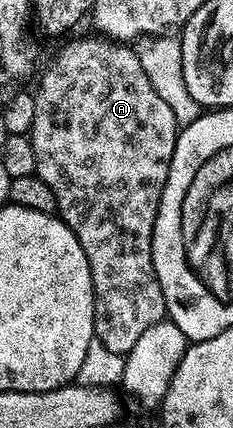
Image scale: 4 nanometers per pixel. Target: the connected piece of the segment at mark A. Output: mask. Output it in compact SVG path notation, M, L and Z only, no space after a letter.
M104 36L97 38L77 38L69 42L49 62L49 67L41 74L37 82L37 90L33 94L35 100L35 120L31 124L28 136L31 140L31 148L35 148L35 164L37 165L37 177L55 192L57 201L56 213L61 221L66 222L75 232L75 240L83 248L87 256L87 264L91 268L91 280L93 281L93 337L108 348L111 352L122 356L131 352L131 348L138 343L139 336L146 332L147 328L166 317L165 301L163 300L163 288L155 276L155 264L153 263L153 229L157 219L157 209L163 196L163 188L167 184L167 176L171 168L171 156L175 152L179 125L171 106L161 99L155 88L151 86L147 73L140 64L140 58L132 45L122 44L116 40L110 40Z

